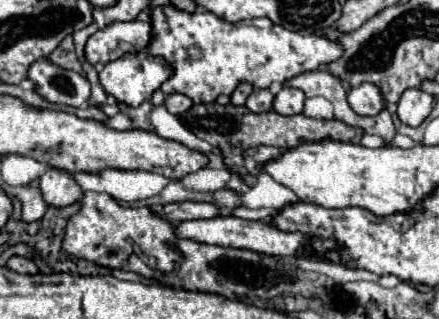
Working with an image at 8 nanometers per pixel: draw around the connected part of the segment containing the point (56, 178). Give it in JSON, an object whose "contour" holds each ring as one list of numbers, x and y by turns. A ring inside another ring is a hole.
{"contour":[[54,168,46,170,46,174,40,178,40,192,48,206,68,206,82,198,82,188,72,180,72,176,62,174]]}

